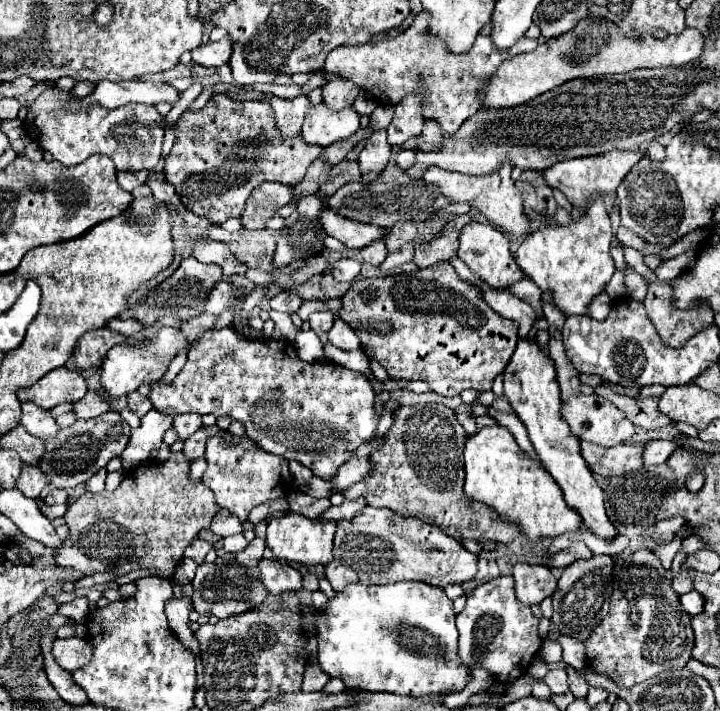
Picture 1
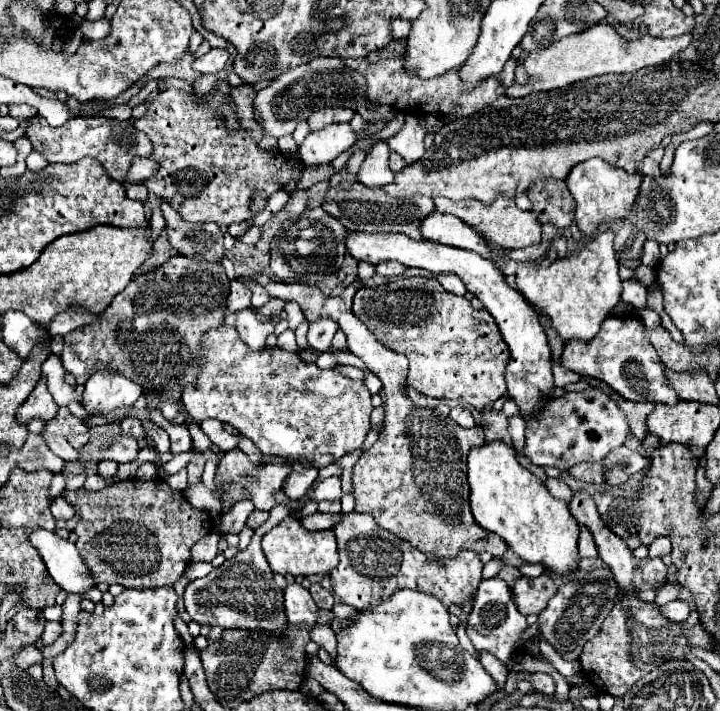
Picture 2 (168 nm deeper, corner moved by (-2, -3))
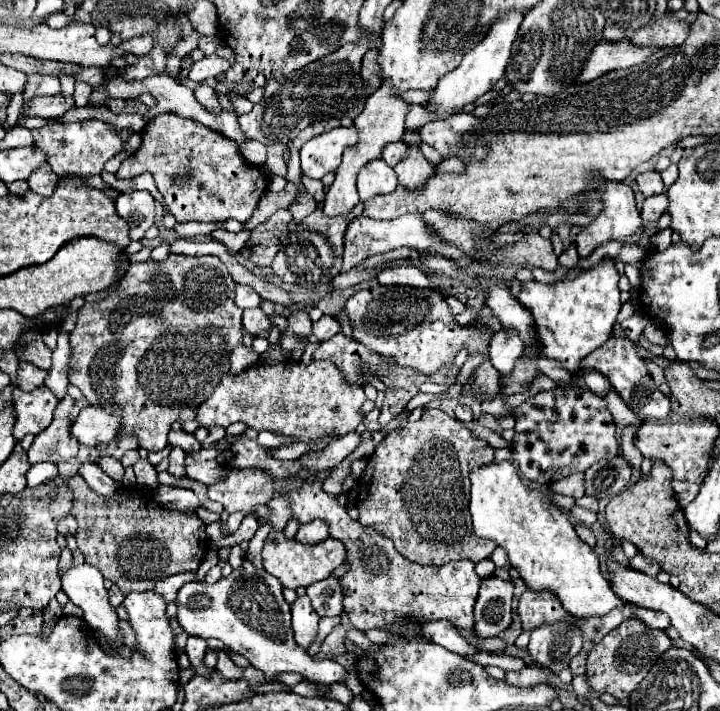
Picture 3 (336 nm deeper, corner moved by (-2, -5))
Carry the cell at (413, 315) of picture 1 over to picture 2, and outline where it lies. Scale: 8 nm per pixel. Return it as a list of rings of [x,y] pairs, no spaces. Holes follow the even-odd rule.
[[[398,277],[380,287],[360,287],[354,295],[352,311],[382,345],[408,357],[410,369],[406,385],[410,389],[416,389],[422,395],[434,399],[460,399],[462,403],[472,405],[478,411],[490,407],[506,393],[504,371],[510,361],[510,351],[502,339],[502,333],[498,331],[494,317],[484,309],[474,309],[466,297],[446,293],[446,289],[434,277]]]

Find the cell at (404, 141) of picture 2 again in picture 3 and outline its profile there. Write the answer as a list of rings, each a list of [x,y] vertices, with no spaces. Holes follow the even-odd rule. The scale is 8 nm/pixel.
[[[412,147],[410,155],[404,161],[400,161],[394,167],[394,171],[396,171],[398,183],[402,187],[406,187],[408,191],[418,191],[418,189],[426,187],[428,179],[434,173],[434,165],[424,159],[424,155],[420,153],[418,147]]]

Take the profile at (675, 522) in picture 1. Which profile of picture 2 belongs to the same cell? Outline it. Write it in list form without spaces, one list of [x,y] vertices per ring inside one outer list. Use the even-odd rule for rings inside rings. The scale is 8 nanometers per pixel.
[[[656,537],[656,541],[652,541],[652,545],[648,547],[648,555],[650,557],[662,557],[666,553],[670,553],[670,539],[668,537]]]

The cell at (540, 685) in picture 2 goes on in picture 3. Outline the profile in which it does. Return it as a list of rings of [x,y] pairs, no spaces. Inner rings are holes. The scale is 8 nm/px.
[[[526,667],[520,671],[508,671],[504,681],[512,687],[530,687],[534,683],[546,683],[548,671],[540,669],[540,667]]]

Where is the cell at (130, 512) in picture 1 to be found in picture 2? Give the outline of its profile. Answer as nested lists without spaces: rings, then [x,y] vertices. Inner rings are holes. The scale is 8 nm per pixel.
[[[128,479],[102,491],[64,491],[64,497],[80,509],[82,519],[88,519],[88,527],[78,523],[74,533],[78,535],[76,547],[96,583],[120,583],[124,587],[136,589],[172,585],[190,563],[190,547],[212,531],[212,519],[208,511],[194,509],[186,501],[184,493],[172,489],[164,479]]]

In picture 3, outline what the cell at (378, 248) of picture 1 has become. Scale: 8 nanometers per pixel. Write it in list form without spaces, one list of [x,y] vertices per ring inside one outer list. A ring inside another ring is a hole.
[[[396,265],[392,269],[386,269],[378,275],[380,285],[408,285],[408,287],[420,287],[420,289],[432,289],[432,281],[426,273],[412,265]]]

